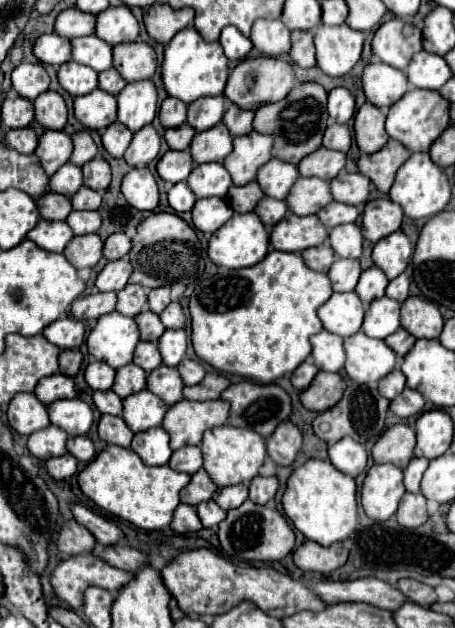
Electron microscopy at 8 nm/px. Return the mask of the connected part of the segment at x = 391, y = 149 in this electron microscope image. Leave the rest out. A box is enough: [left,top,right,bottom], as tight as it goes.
[358,140,410,192]

